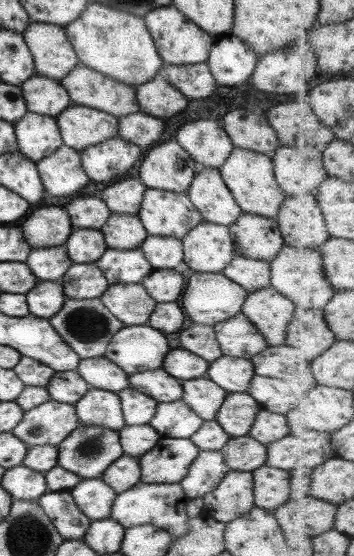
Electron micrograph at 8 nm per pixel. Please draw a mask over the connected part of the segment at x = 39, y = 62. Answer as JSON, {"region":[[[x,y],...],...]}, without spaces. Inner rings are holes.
{"region":[[[31,21],[21,35],[31,53],[35,74],[60,81],[79,64],[64,27]]]}

